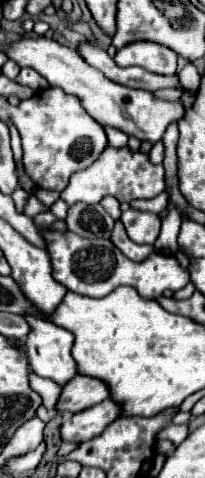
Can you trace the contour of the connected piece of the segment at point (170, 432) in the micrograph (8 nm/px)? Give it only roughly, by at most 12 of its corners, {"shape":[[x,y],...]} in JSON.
{"shape":[[169,423],[157,439],[179,445],[189,435],[189,425]]}

